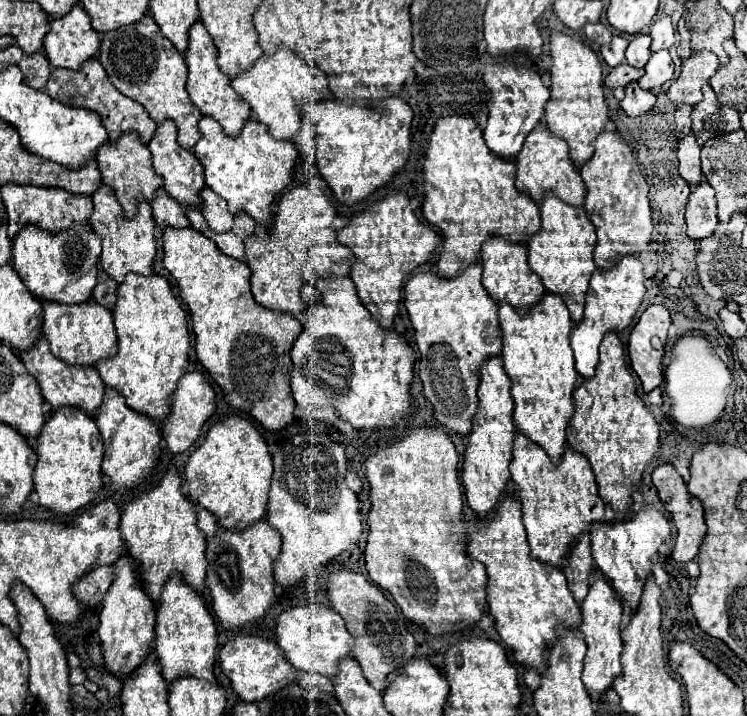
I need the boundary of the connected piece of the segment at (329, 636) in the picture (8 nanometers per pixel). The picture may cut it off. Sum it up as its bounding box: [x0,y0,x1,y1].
[276,605,352,677]

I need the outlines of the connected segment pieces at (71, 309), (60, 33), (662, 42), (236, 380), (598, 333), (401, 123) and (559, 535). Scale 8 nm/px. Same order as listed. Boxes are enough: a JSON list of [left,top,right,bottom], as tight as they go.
[[42,301,116,367],[44,5,100,69],[650,15,676,53],[164,227,302,431],[570,257,646,379],[302,97,412,205],[510,433,606,569]]

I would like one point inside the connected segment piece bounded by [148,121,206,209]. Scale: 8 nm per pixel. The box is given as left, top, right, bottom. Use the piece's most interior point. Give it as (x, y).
(183, 177)

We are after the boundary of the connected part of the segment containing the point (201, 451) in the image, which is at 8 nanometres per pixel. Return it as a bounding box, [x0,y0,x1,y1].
[184,417,272,529]

